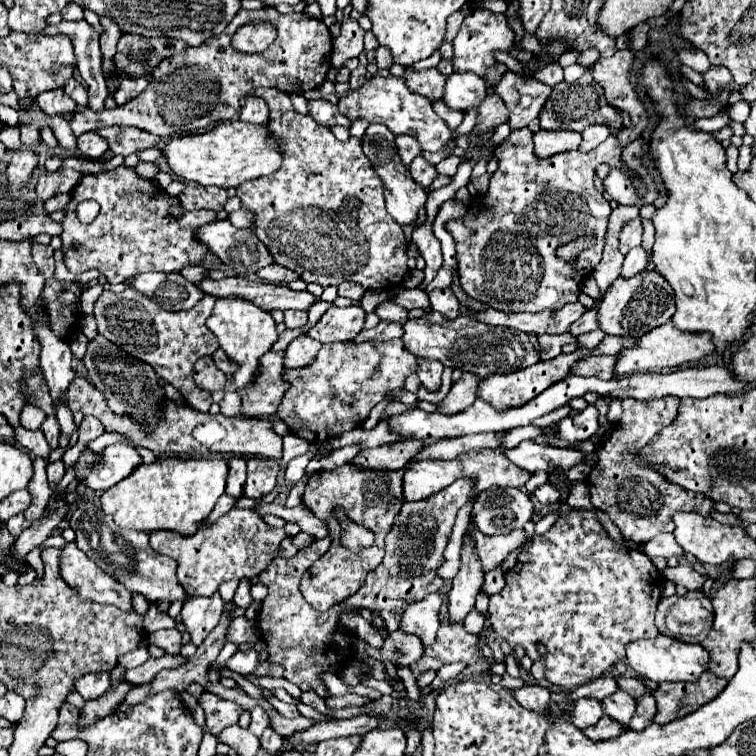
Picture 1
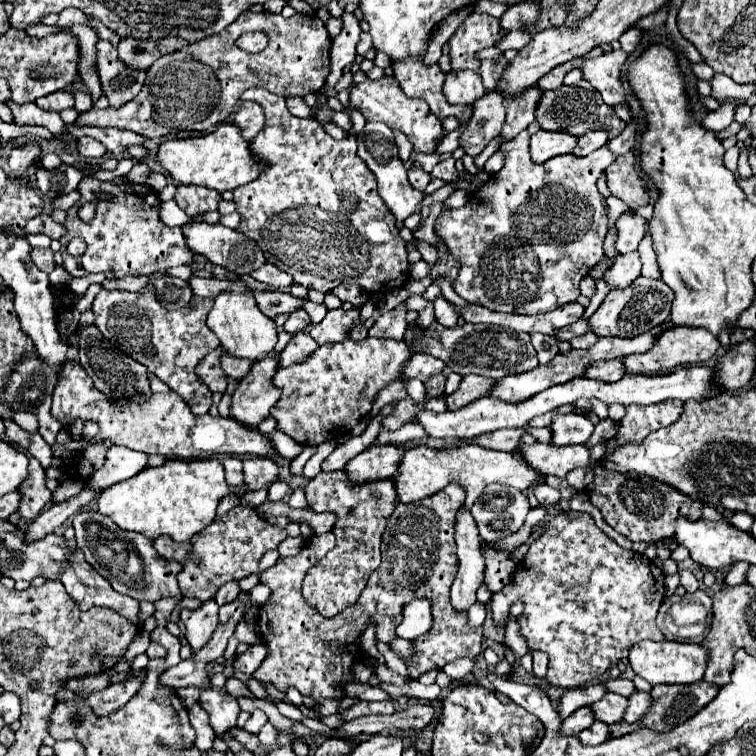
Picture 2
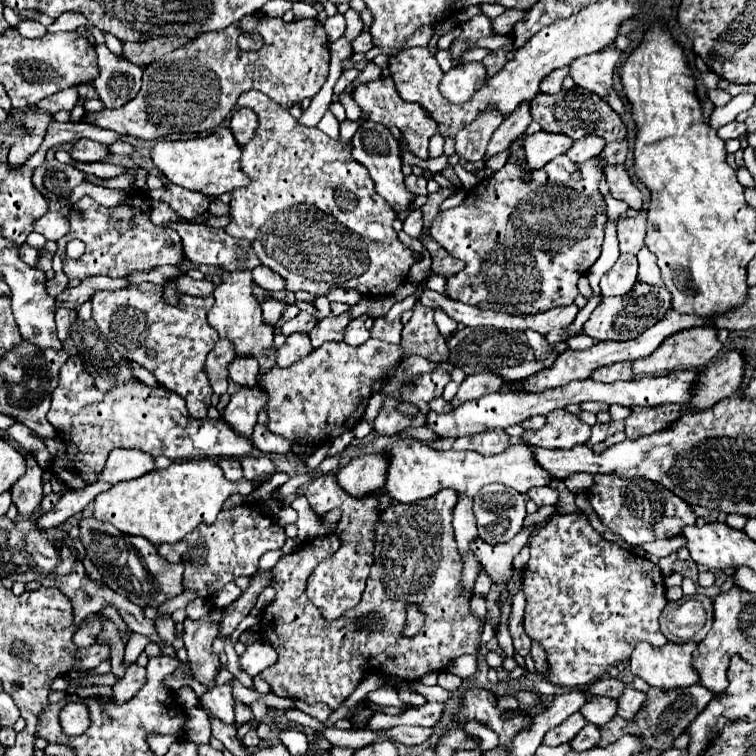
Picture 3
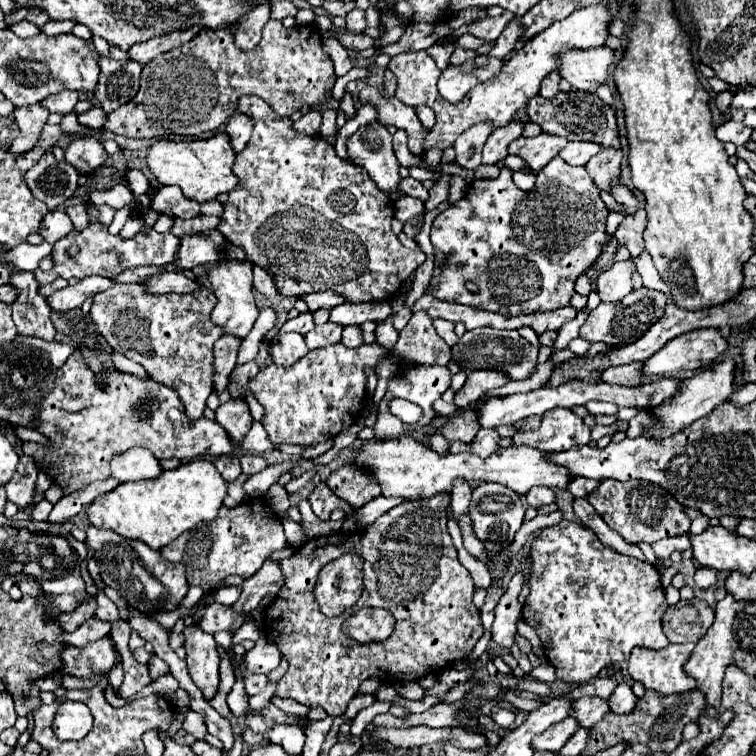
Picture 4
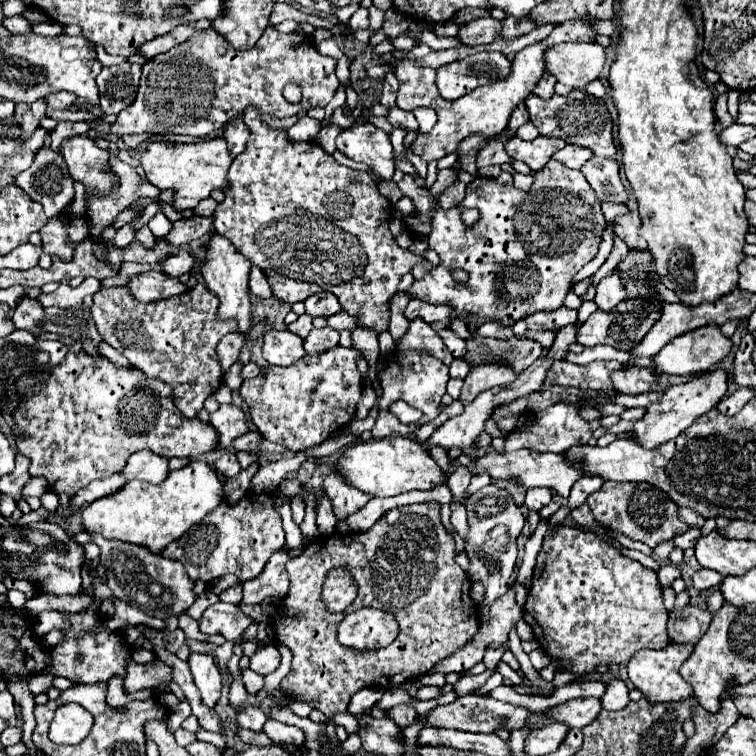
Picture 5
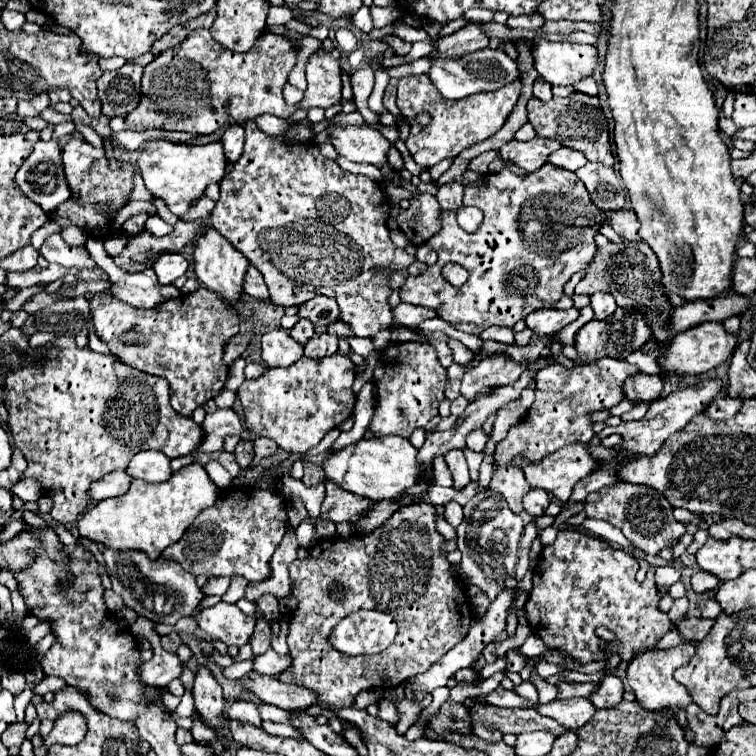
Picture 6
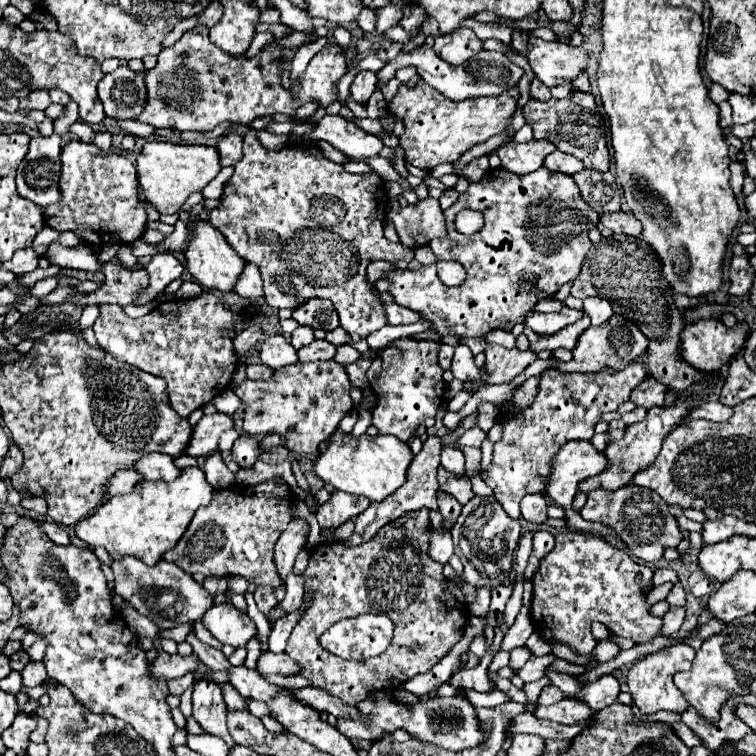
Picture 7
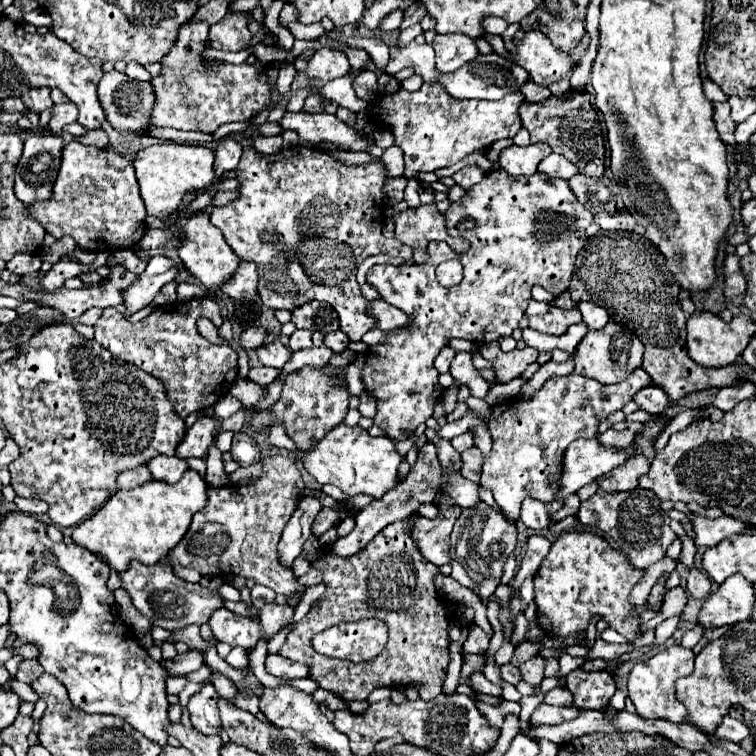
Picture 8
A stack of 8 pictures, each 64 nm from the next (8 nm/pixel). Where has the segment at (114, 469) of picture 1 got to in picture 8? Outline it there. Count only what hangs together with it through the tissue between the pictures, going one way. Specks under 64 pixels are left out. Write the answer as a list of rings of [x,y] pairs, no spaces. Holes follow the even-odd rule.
[[[154,456],[150,462],[146,462],[152,478],[174,484],[182,478],[182,474],[188,470],[186,462],[180,458],[170,458],[170,456]]]

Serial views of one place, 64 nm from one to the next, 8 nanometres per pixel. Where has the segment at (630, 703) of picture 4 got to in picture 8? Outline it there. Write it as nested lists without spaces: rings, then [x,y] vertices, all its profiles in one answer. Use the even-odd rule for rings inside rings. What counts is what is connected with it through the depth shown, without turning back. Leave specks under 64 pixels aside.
[[[574,670],[566,676],[568,690],[574,696],[574,704],[582,710],[604,710],[616,692],[616,682],[610,672],[584,672]]]

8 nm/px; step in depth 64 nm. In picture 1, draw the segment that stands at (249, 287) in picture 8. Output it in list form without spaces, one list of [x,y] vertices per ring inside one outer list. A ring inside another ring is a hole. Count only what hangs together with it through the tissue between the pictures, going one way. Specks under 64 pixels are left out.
[[[270,264],[266,268],[260,268],[256,272],[262,280],[270,282],[270,284],[288,284],[290,280],[296,280],[298,274],[286,266],[280,266],[280,264]]]

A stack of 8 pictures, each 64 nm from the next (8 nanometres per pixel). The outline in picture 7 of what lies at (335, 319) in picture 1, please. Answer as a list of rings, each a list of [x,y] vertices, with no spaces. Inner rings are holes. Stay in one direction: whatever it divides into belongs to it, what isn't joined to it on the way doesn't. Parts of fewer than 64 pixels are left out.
[[[314,340],[306,348],[298,350],[300,362],[316,362],[316,360],[330,360],[336,354],[336,346],[328,340]]]

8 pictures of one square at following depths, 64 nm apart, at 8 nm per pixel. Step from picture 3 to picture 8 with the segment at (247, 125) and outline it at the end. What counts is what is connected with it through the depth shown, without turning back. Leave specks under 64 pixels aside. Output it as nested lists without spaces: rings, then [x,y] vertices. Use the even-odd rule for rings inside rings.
[[[224,138],[218,142],[218,148],[216,148],[216,180],[214,182],[220,180],[222,172],[236,168],[236,164],[240,162],[240,154],[242,154],[242,146],[238,140]]]

